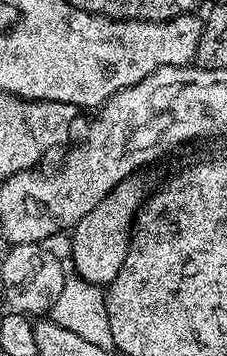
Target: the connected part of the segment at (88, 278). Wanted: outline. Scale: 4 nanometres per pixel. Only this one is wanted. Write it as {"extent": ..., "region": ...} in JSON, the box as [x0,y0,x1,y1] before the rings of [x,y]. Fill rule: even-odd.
{"extent":[71,175,147,287],"region":[[[134,175],[123,179],[123,183],[115,186],[109,194],[79,223],[73,226],[71,236],[73,236],[73,269],[76,276],[81,277],[87,283],[102,287],[112,286],[115,275],[123,267],[123,259],[127,259],[129,250],[129,240],[133,237],[133,227],[141,206],[147,200],[145,185],[140,181],[140,176]]]}

